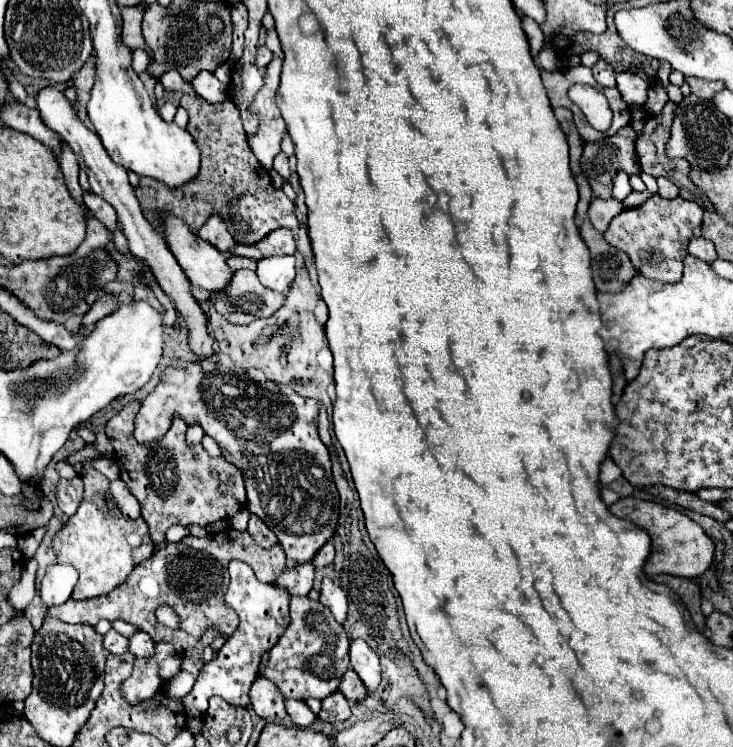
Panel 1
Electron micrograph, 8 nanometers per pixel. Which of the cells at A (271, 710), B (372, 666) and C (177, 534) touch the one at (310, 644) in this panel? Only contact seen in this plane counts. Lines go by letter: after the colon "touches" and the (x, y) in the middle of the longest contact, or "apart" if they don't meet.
A: touches (274, 684)
B: touches (349, 653)
C: apart

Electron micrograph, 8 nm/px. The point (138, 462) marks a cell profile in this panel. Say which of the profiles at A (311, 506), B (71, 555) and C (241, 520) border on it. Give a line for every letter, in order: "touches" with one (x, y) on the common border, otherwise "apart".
A: touches (164, 433)
B: touches (148, 530)
C: touches (234, 514)

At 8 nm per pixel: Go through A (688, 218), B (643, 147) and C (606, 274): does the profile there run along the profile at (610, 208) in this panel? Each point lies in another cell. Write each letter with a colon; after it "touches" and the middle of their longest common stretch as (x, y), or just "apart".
A: touches (611, 220)
B: apart
C: touches (593, 226)

